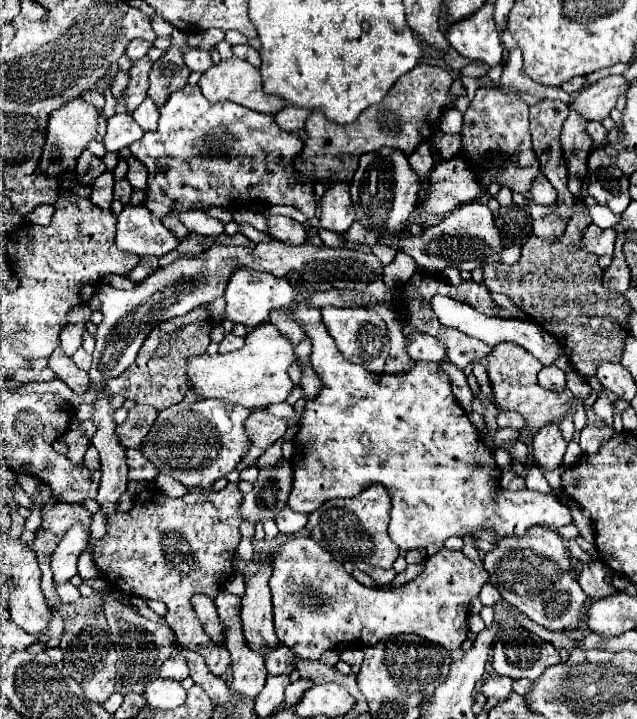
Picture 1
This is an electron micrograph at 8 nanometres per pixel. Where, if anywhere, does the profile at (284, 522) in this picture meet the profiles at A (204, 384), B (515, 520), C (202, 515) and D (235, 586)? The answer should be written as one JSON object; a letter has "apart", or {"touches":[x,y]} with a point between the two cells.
{"A":"apart","B":{"touches":[296,510]},"C":"apart","D":"apart"}

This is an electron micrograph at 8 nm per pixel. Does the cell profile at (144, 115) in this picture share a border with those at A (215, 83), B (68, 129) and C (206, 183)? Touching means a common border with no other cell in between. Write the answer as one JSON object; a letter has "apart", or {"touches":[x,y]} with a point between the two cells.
{"A":"apart","B":"apart","C":{"touches":[157,121]}}

